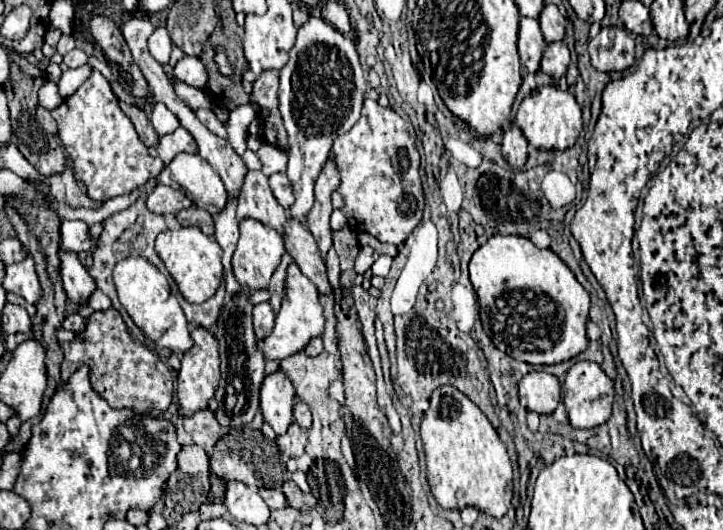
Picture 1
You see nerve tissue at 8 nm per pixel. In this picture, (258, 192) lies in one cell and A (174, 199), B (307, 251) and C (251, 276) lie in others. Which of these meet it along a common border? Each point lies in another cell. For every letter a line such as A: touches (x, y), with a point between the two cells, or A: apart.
A: apart
B: touches (284, 224)
C: touches (262, 223)

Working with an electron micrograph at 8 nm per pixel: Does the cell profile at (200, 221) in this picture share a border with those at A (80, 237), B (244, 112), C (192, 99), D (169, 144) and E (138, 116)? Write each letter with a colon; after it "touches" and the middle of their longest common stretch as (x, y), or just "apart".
A: apart
B: apart
C: apart
D: apart
E: apart

